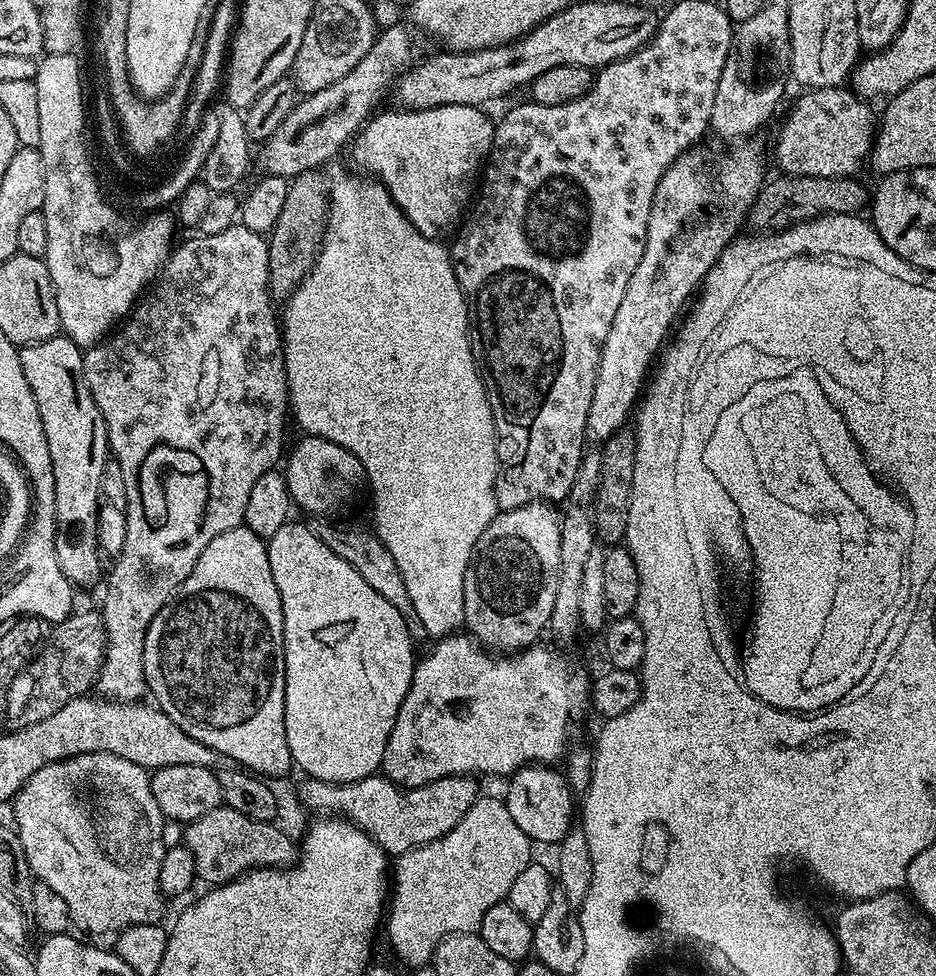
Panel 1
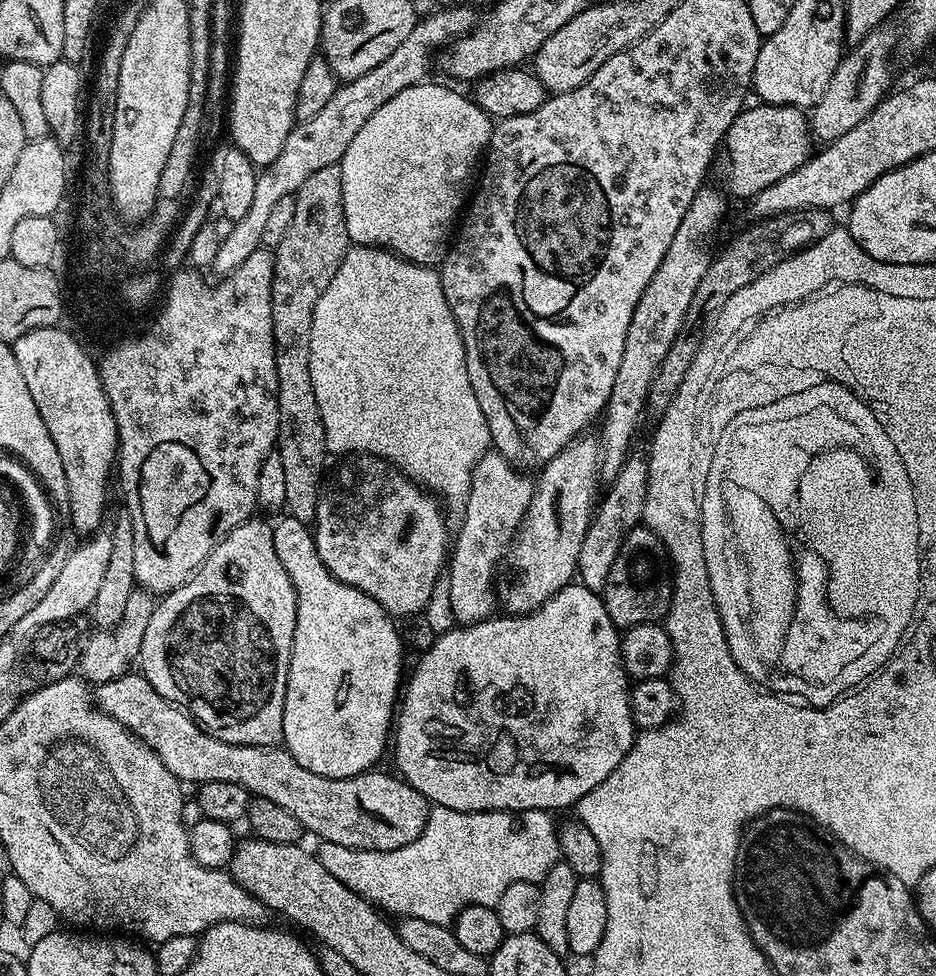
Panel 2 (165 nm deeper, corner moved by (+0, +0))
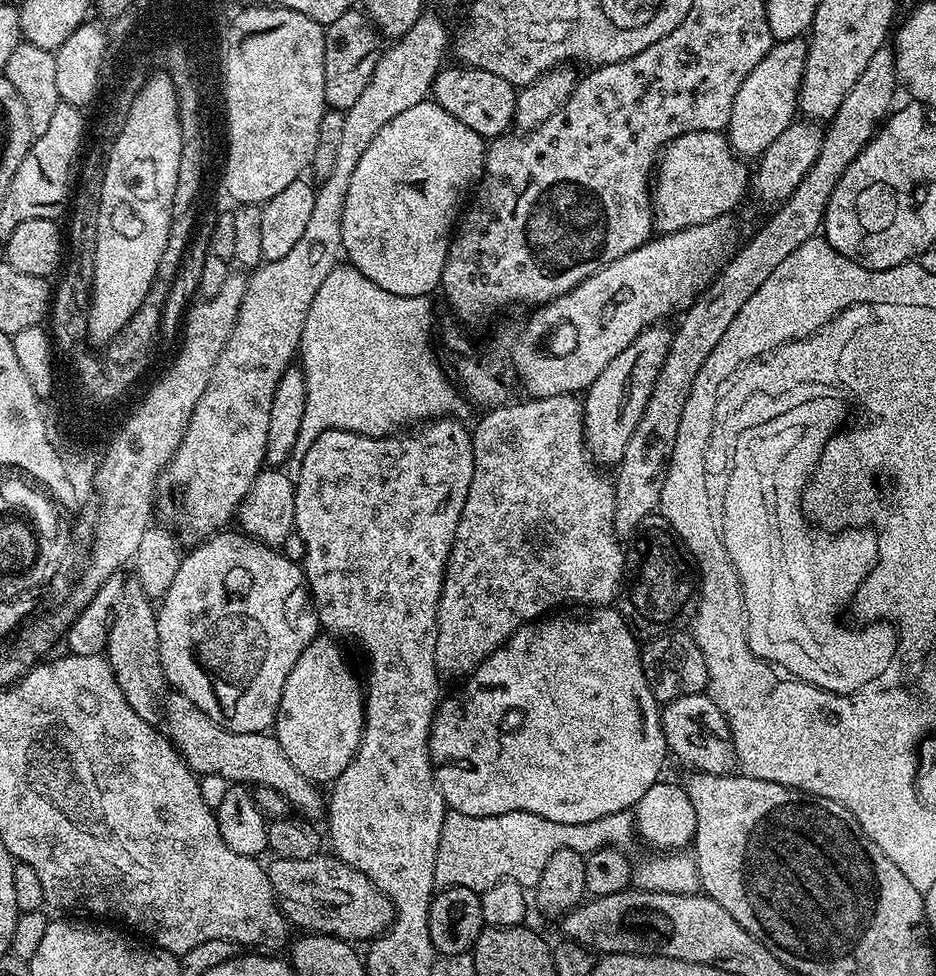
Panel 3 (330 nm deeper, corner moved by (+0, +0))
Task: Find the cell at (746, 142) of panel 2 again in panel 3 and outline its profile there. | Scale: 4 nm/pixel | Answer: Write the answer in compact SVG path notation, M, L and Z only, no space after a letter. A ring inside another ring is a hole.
M698 130L697 132L687 132L678 138L674 138L661 151L658 157L658 163L654 169L654 187L651 189L652 194L652 223L657 233L663 234L666 232L678 232L686 230L690 226L702 226L702 222L710 222L719 216L726 216L735 213L735 208L744 200L744 195L747 197L750 192L750 168L748 168L743 159L737 156L732 150L732 145L729 144L727 135L723 131L711 132L710 130Z

